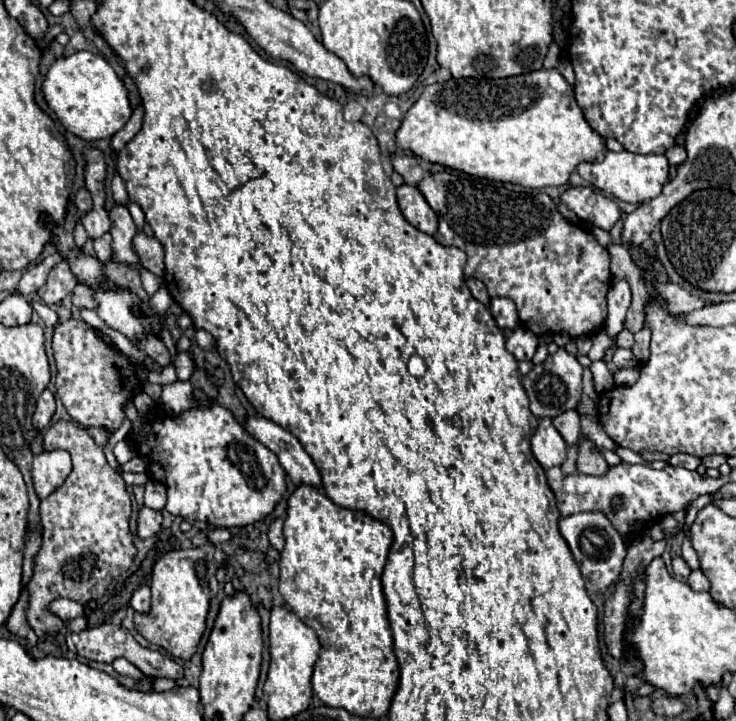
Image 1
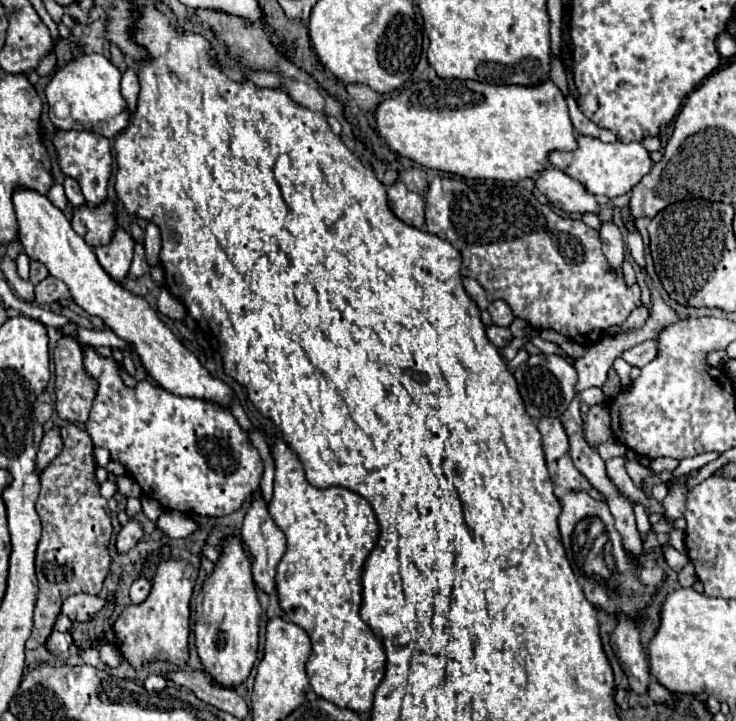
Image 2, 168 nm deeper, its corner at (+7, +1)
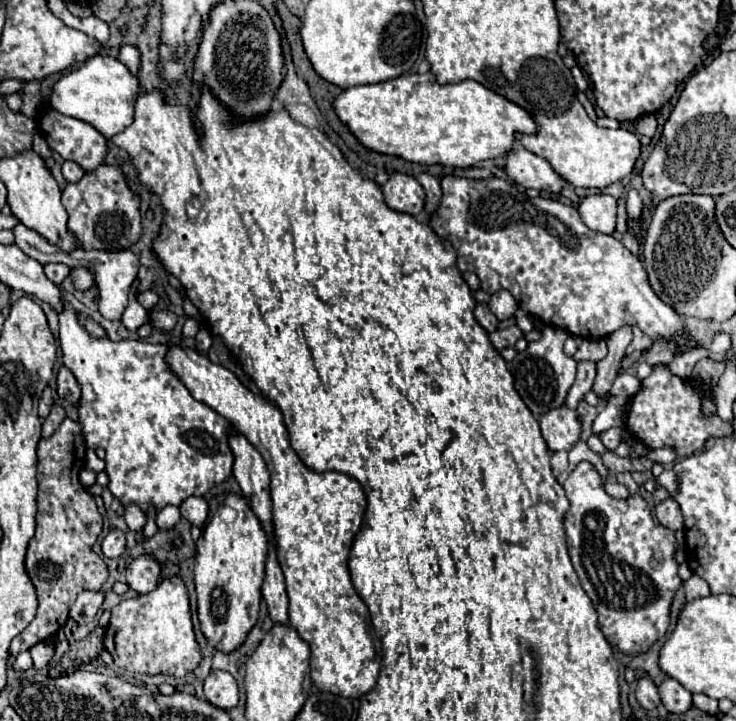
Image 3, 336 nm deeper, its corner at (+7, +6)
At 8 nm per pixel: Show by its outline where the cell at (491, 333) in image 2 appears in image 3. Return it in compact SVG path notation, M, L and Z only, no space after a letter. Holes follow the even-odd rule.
M477 305L477 309L475 309L475 319L479 321L479 325L481 325L487 333L493 333L493 331L499 329L499 321L497 321L497 317L489 311L487 305Z

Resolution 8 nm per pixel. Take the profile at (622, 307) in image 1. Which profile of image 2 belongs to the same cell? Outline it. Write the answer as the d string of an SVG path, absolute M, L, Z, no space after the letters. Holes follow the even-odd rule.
M609 220L609 222L601 222L601 228L599 228L599 238L601 238L601 244L603 244L603 254L607 256L609 264L613 270L621 272L621 262L623 262L623 234L619 230L619 226Z

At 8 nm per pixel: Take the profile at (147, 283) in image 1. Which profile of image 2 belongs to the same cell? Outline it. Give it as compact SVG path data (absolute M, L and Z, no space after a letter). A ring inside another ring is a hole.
M119 228L111 240L111 244L107 246L101 246L101 248L95 248L95 254L97 254L97 260L99 264L103 266L103 270L115 280L115 282L123 282L129 274L129 268L131 268L131 260L133 260L133 238L123 230Z

